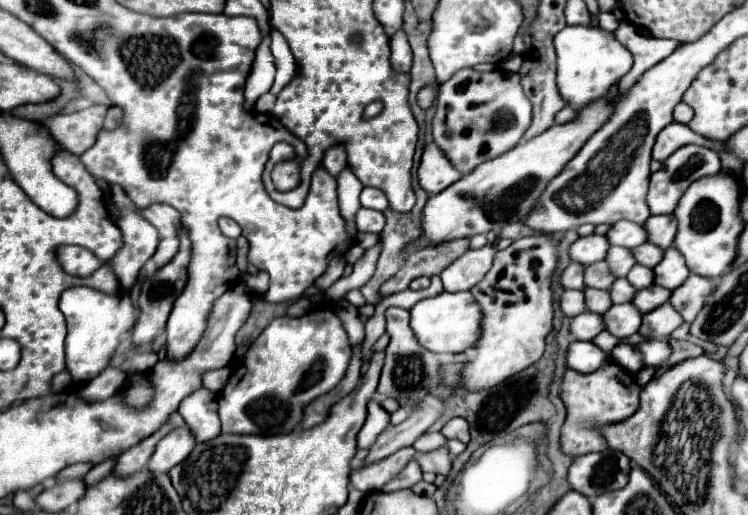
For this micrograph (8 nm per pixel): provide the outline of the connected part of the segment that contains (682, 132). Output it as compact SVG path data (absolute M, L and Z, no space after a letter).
M671 122L669 126L665 126L659 132L657 142L653 146L653 158L659 160L659 162L665 162L667 156L671 156L675 150L679 150L679 146L687 146L687 144L703 144L703 146L711 146L715 150L723 150L723 144L705 140L703 136L691 132L687 124Z

